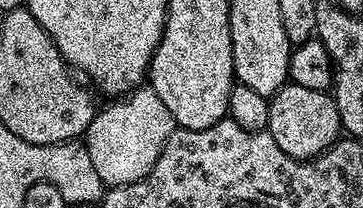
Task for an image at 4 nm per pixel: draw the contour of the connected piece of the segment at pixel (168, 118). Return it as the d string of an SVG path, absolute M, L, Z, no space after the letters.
M148 86L136 88L108 104L111 105L107 108L102 107L94 116L91 126L85 132L83 143L89 152L96 173L107 188L134 184L135 181L141 181L154 168L167 138L177 125L163 100L155 94L153 88Z

